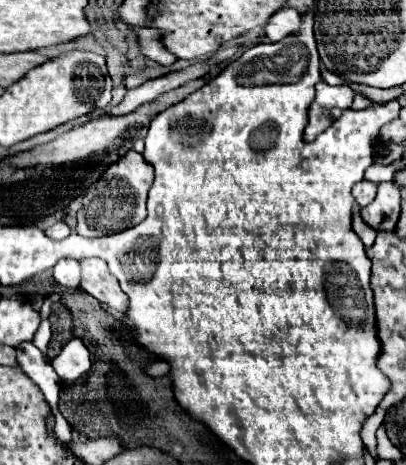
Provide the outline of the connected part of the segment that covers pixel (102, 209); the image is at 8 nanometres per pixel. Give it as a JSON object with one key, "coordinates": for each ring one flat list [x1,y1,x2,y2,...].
{"coordinates":[[135,150,127,152,127,156,111,164,101,176,101,180,97,182,97,186,83,196,81,208,77,212,77,218,79,218,77,232,85,238,97,238,97,236,115,234,139,224,147,216,145,200,147,200,151,182,153,182,151,166]]}

